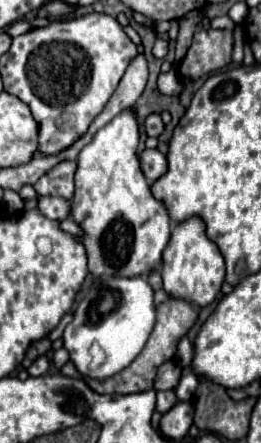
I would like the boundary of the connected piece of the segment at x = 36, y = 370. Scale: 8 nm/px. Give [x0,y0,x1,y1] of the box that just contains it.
[29,356,50,376]

